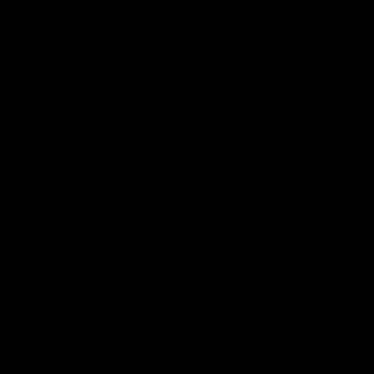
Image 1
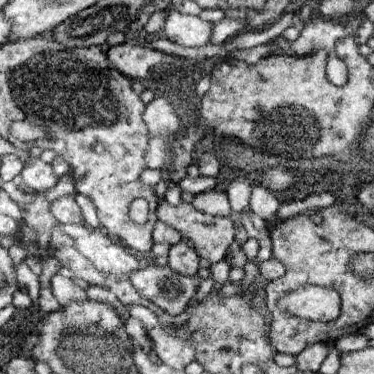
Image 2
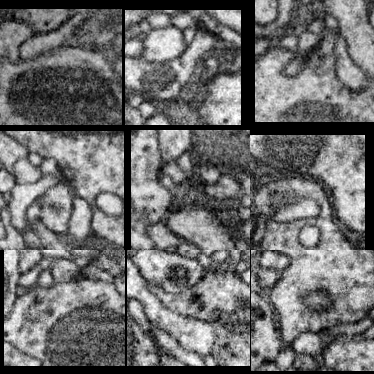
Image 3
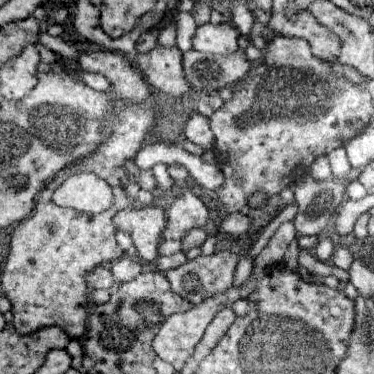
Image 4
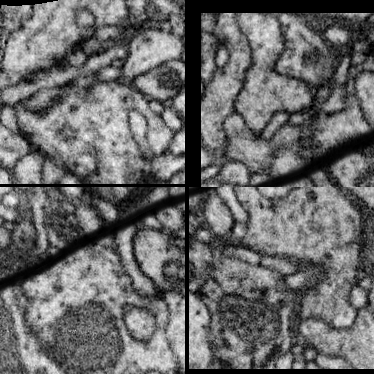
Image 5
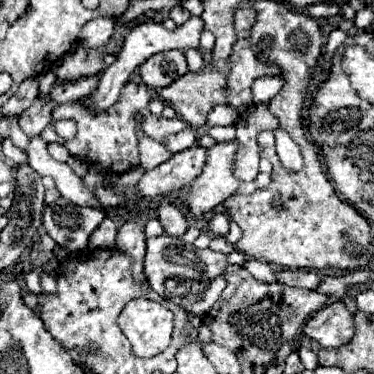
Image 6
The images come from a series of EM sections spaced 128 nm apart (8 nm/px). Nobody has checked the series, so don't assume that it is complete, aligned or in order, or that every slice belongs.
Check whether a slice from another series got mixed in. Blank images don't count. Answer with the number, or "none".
none

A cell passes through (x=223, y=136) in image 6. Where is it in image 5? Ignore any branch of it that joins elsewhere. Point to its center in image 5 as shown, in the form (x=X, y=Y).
(x=234, y=172)

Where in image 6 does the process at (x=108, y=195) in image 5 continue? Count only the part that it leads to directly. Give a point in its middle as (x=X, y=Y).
(x=111, y=139)

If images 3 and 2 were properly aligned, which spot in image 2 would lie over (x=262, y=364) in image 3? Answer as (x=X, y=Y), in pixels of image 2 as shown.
(x=261, y=368)

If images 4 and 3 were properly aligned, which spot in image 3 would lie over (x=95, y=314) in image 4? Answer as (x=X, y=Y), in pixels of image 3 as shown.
(x=279, y=310)

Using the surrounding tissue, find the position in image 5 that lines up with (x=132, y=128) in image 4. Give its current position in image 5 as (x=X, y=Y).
(x=259, y=155)

